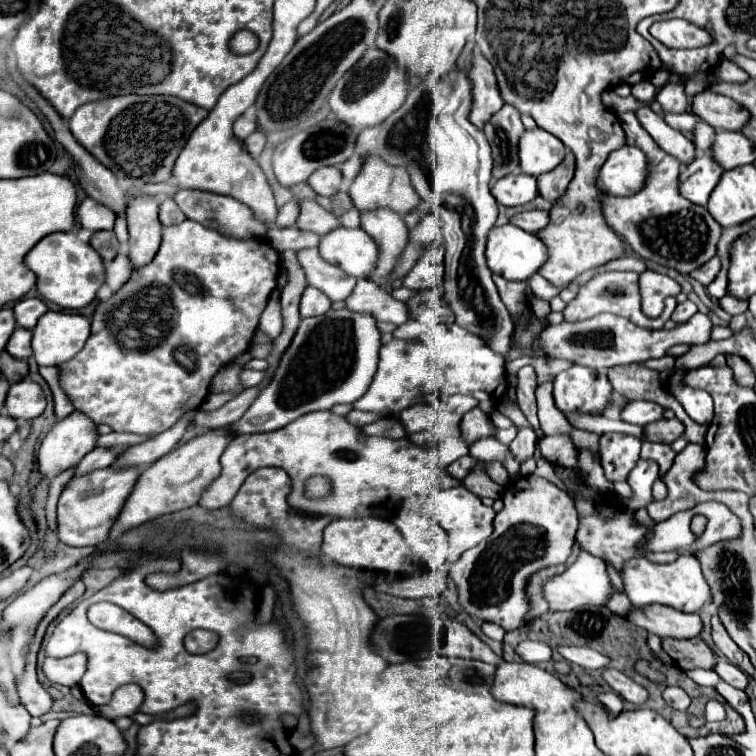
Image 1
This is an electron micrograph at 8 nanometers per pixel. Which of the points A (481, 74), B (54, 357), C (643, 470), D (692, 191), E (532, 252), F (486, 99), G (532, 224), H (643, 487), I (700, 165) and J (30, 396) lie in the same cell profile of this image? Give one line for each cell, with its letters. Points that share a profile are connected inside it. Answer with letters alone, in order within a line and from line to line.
A F
B
C H
D I
E
G
J

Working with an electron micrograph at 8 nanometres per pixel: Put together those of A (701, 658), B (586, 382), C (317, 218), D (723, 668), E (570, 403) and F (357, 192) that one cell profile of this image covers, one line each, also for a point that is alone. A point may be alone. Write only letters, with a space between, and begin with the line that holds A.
A
B E
C
D
F

